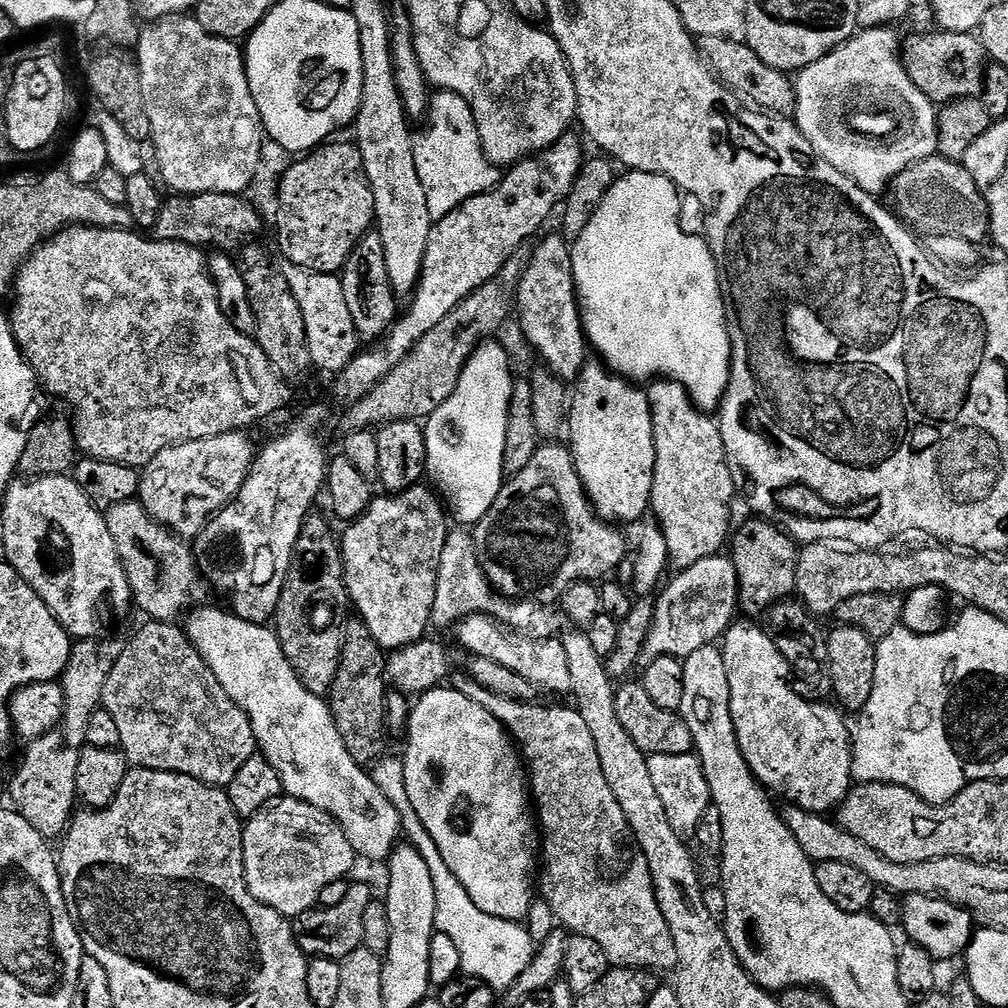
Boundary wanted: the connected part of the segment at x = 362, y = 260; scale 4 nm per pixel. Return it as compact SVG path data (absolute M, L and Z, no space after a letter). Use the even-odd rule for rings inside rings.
M376 230L368 232L360 239L358 246L354 246L350 258L346 258L338 275L359 339L364 342L376 342L384 338L398 317L398 295L392 289L389 271L386 268L385 247L382 246L382 238Z

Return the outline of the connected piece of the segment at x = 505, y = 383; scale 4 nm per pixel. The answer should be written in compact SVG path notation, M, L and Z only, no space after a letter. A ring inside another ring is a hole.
M485 342L477 348L466 362L454 394L423 425L427 479L432 479L431 487L442 497L451 519L460 526L475 526L486 510L494 506L506 483L506 422L514 375L508 365L507 350L492 343L496 342Z

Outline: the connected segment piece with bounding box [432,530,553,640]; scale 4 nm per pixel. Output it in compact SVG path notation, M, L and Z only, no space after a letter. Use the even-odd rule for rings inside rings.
M464 530L449 531L446 546L442 546L442 558L438 570L438 582L434 594L432 607L432 624L455 625L461 618L473 612L487 612L501 620L508 628L513 628L523 636L535 640L546 640L553 635L552 616L545 605L529 598L526 600L513 600L501 596L486 578L482 566L478 562L476 546L471 535ZM460 531L460 532L456 532Z

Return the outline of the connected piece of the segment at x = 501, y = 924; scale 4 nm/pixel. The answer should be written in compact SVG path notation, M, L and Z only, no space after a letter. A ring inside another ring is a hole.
M429 847L424 852L426 866L430 866L430 879L434 882L434 922L436 932L446 934L446 938L454 941L454 947L462 958L460 971L465 976L473 976L486 982L497 992L507 993L518 980L518 974L530 966L532 955L538 950L537 945L530 938L527 927L515 920L503 920L486 914L486 910L478 910L466 894L466 886L450 874L450 866L442 862L442 854Z

